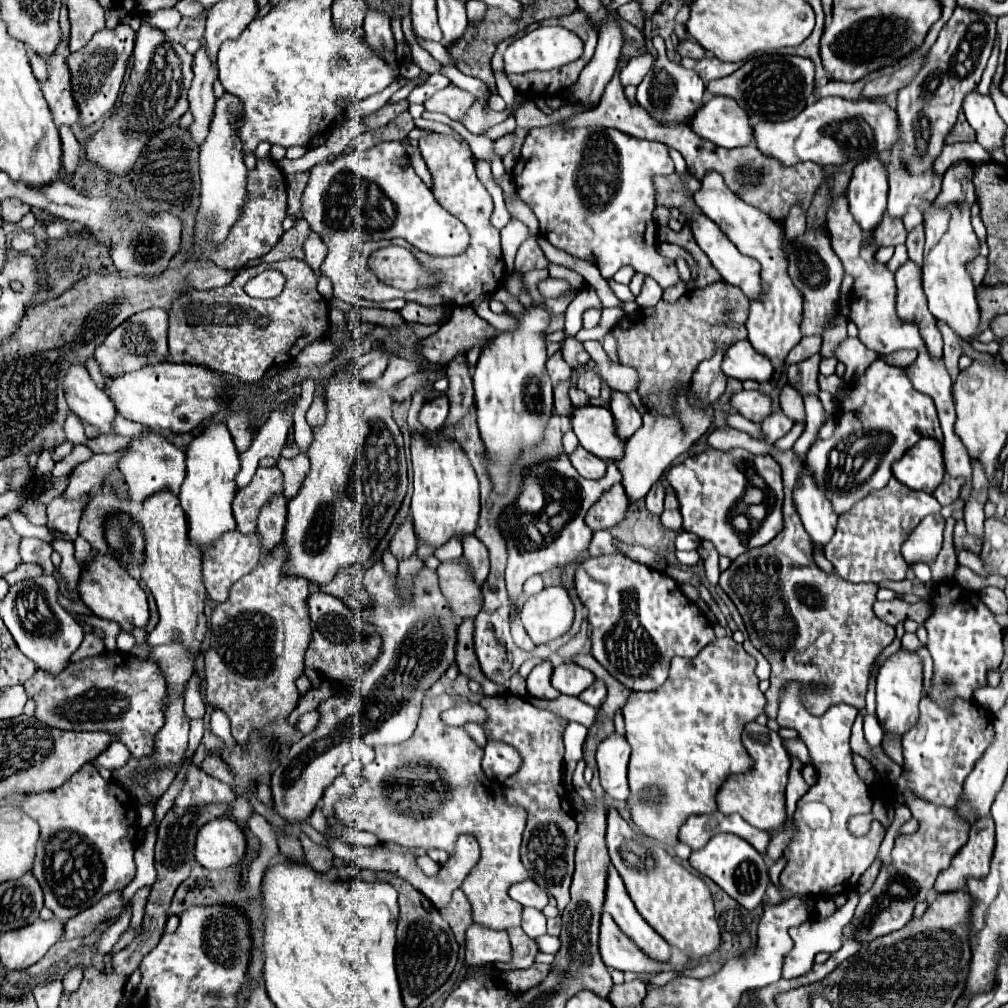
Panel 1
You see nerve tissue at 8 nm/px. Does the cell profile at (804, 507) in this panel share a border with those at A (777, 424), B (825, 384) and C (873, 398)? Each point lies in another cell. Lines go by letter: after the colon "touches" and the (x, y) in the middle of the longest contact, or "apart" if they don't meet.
A: apart
B: apart
C: touches (822, 489)

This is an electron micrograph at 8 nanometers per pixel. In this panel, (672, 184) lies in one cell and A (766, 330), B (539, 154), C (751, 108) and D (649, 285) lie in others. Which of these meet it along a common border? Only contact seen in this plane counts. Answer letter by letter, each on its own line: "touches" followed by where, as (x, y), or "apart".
A: touches (695, 199)
B: touches (656, 184)
C: apart
D: apart

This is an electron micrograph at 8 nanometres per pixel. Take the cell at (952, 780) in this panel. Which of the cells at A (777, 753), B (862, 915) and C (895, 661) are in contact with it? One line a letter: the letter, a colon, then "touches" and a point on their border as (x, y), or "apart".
A: apart
B: touches (928, 800)
C: touches (918, 718)

